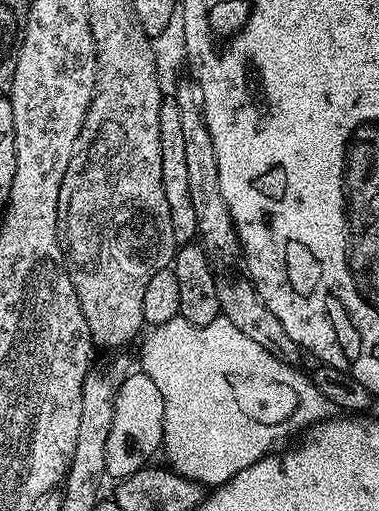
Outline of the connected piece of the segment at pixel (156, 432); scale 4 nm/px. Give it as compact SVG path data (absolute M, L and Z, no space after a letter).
M142 371L129 372L114 403L114 421L110 423L110 436L106 438L107 476L112 479L129 477L145 468L152 456L159 454L164 439L164 404L154 379Z

